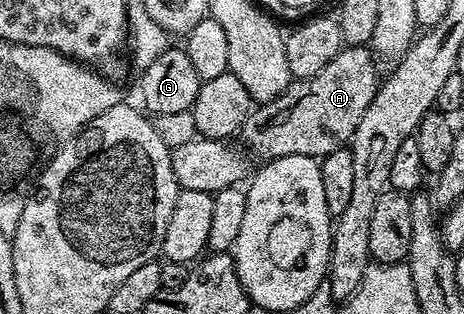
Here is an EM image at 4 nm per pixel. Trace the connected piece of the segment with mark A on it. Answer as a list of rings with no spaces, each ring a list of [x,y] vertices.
[[[346,46],[312,78],[294,80],[275,100],[258,104],[242,123],[240,140],[263,161],[281,156],[321,158],[353,141],[356,126],[372,102],[380,83],[379,65],[366,46]]]

